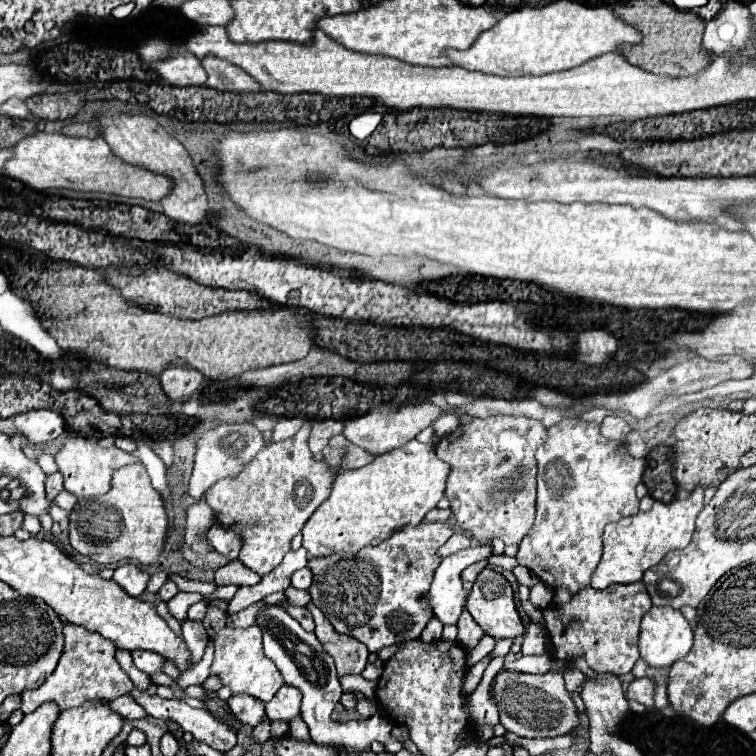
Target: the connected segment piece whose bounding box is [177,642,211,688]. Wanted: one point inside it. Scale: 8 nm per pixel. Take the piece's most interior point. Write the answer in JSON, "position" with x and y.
{"position":[198,674]}

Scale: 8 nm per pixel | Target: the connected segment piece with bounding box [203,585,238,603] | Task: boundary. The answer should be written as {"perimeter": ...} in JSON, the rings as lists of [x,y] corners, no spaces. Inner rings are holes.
{"perimeter":[[[235,585],[217,586],[215,591],[210,596],[204,597],[203,600],[207,603],[210,603],[211,600],[215,600],[217,598],[221,600],[231,600],[237,590],[238,587]]]}

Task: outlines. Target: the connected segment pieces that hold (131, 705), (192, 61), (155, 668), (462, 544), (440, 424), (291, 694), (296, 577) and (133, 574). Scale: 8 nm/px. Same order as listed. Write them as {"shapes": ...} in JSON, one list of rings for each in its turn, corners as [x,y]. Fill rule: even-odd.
{"shapes":[[[[123,694],[123,696],[119,696],[117,700],[113,700],[113,702],[111,702],[111,708],[113,708],[117,714],[121,714],[123,718],[127,718],[127,720],[139,720],[139,718],[145,718],[145,716],[147,716],[147,712],[143,710],[143,706],[137,704],[131,694],[129,694],[129,696]]],[[[175,54],[159,64],[159,76],[171,86],[205,86],[207,72],[193,54]]],[[[135,650],[133,654],[133,662],[139,670],[143,670],[145,674],[161,674],[165,668],[165,658],[161,654],[155,654],[151,650]]],[[[453,534],[437,552],[439,552],[439,558],[447,558],[449,554],[457,552],[457,550],[463,550],[463,548],[469,548],[471,546],[471,538],[465,536],[465,534]]],[[[443,414],[443,416],[439,416],[433,424],[433,430],[437,432],[437,434],[441,434],[441,436],[445,436],[445,434],[449,434],[451,430],[455,430],[457,426],[459,426],[459,420],[455,418],[455,416],[449,416],[449,414]]],[[[283,686],[267,704],[265,704],[265,710],[267,710],[267,718],[273,722],[273,720],[283,720],[283,722],[289,722],[291,718],[299,716],[301,712],[301,698],[303,694],[293,688],[293,686]]],[[[307,568],[297,570],[297,572],[291,576],[291,586],[297,588],[297,590],[309,590],[311,582],[313,582],[313,574],[311,574],[311,570],[307,570]]],[[[123,564],[115,570],[113,574],[113,580],[123,588],[127,590],[129,596],[139,596],[141,592],[145,592],[147,588],[147,582],[149,582],[149,574],[139,570],[135,564]]]]}

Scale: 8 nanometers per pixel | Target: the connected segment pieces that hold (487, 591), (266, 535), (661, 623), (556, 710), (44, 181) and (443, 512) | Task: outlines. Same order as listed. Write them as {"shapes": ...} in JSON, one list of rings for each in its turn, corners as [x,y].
{"shapes":[[[[489,566],[483,568],[475,580],[473,590],[467,598],[467,610],[473,616],[473,620],[483,628],[483,632],[495,640],[497,638],[523,638],[523,634],[525,634],[521,616],[515,606],[515,594],[513,594],[509,580]]],[[[305,422],[295,436],[267,444],[241,474],[219,480],[205,494],[205,502],[215,512],[215,520],[225,530],[239,534],[241,552],[237,558],[259,576],[269,574],[281,564],[283,556],[291,550],[293,536],[301,532],[317,506],[329,496],[335,482],[335,470],[327,462],[313,458],[307,446],[309,434],[311,422]]],[[[653,606],[641,620],[641,634],[639,634],[639,654],[641,658],[653,668],[669,668],[679,658],[687,656],[693,646],[693,630],[683,614],[671,606]]],[[[501,670],[493,680],[493,698],[497,700],[501,724],[523,738],[563,736],[577,726],[577,708],[563,684],[563,674],[525,674]]],[[[39,132],[35,136],[23,138],[13,148],[13,158],[5,162],[5,174],[15,178],[37,192],[49,192],[55,188],[83,190],[83,192],[105,192],[127,198],[143,198],[159,202],[169,194],[171,182],[165,176],[155,176],[151,170],[131,166],[115,158],[107,142],[99,138],[73,138],[61,132]]],[[[434,508],[424,517],[422,523],[445,522],[451,514],[451,509]]]]}

